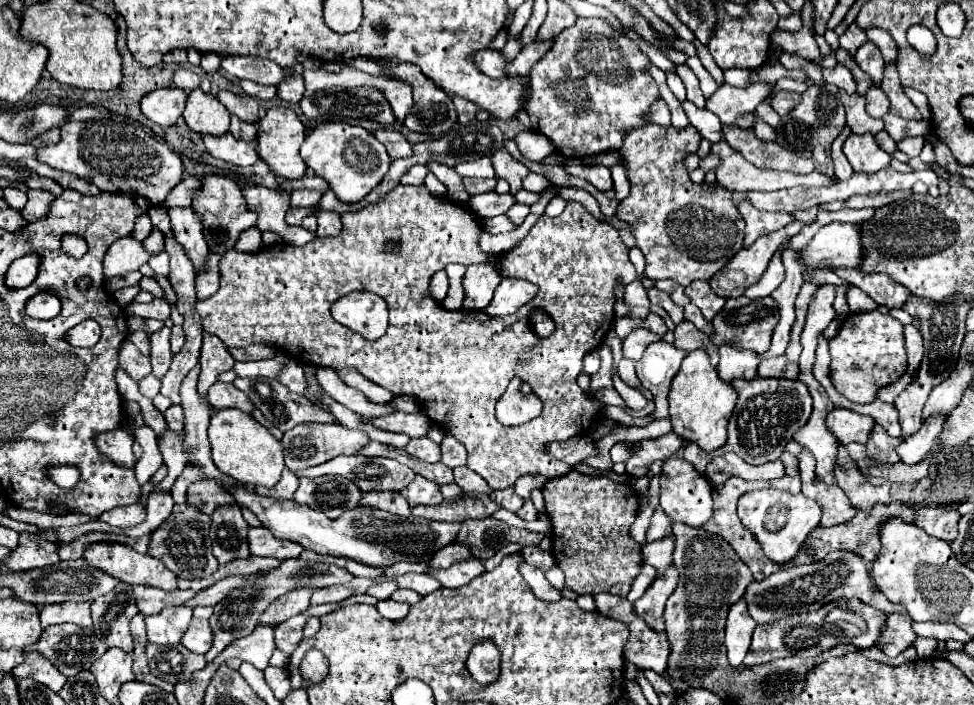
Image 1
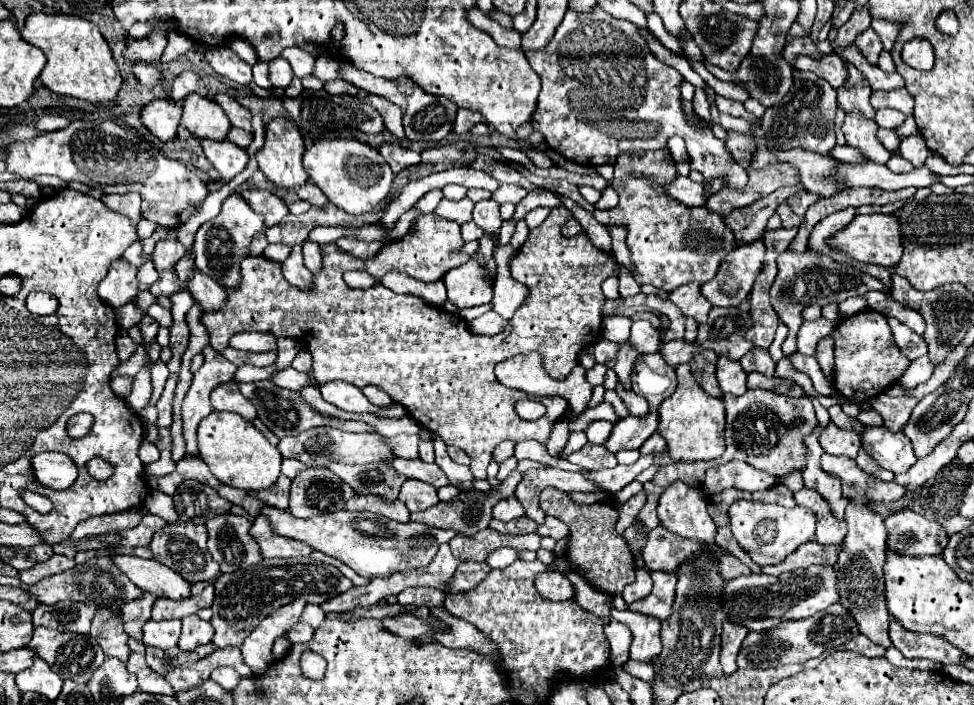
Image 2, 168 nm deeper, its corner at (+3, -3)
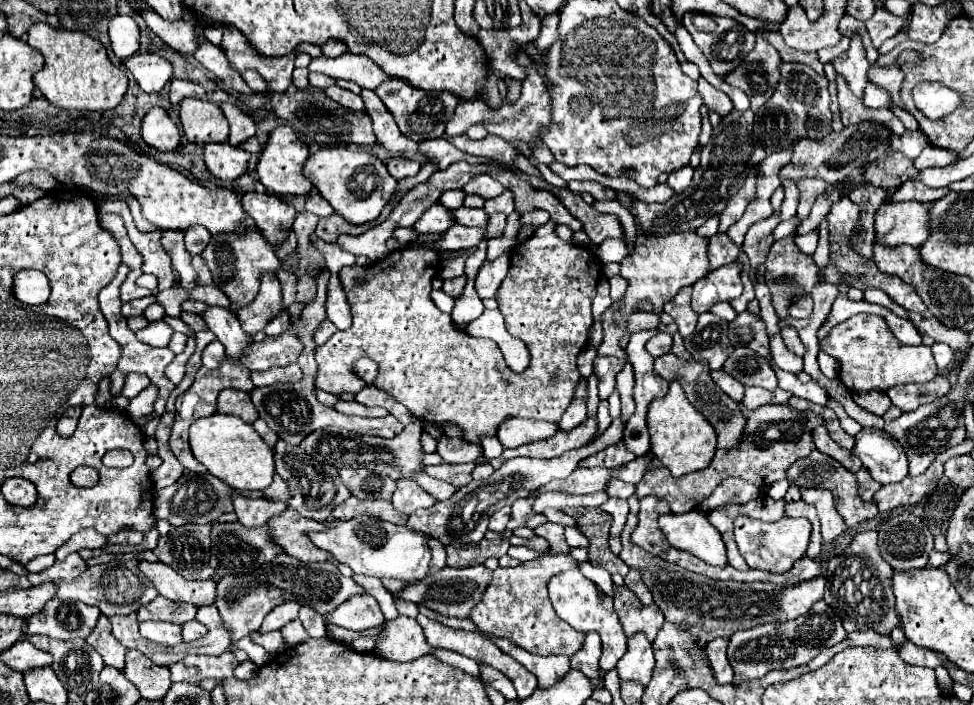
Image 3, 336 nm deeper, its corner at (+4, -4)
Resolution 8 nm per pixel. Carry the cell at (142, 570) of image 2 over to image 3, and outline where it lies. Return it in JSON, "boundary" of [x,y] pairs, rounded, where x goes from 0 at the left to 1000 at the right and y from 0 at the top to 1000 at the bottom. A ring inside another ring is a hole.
{"boundary":[[[144,797],[144,809],[158,826],[162,840],[179,854],[216,860],[222,854],[222,823],[191,823],[166,797]]]}

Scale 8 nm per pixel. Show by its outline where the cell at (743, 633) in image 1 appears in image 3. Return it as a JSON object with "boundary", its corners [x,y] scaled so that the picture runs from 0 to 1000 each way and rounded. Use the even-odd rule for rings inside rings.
{"boundary":[[[735,905],[731,908],[725,919],[723,919],[723,930],[727,936],[727,945],[731,948],[733,953],[733,962],[739,967],[739,970],[749,970],[752,962],[754,962],[754,953],[752,953],[752,945],[745,933],[745,916],[747,916],[747,908],[743,905]]]}

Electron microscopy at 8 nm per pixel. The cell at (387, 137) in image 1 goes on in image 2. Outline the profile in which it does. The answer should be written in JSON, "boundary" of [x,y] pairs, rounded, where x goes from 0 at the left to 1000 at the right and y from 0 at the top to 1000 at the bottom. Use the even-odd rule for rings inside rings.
{"boundary":[[[393,203],[393,206],[389,206],[389,217],[399,231],[403,245],[410,245],[410,243],[418,240],[420,234],[430,234],[430,228],[432,228],[428,214],[416,211],[410,203]]]}

